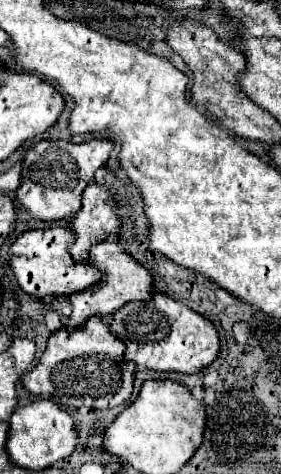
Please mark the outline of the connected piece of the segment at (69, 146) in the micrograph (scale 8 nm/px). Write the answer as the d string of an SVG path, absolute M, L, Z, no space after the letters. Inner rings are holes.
M41 140L33 148L27 150L23 160L23 180L19 190L15 192L17 202L25 208L33 218L51 222L65 220L75 216L81 210L81 194L93 182L95 172L107 162L113 150L111 140L91 140L91 142L65 142L65 140ZM43 166L43 172L37 168Z

